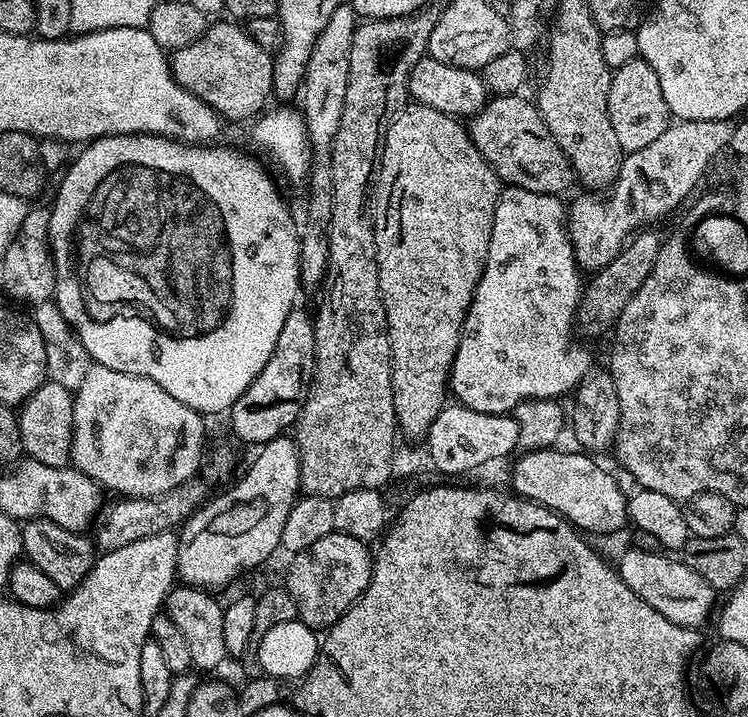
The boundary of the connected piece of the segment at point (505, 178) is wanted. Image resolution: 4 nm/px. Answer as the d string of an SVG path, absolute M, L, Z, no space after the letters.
M520 94L492 96L483 110L467 121L468 137L505 185L547 196L560 196L572 182L574 184L572 165L551 136L537 105L522 97Z

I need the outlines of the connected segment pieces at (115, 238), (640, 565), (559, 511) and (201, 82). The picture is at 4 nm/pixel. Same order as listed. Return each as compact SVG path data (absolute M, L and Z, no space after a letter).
M118 134L103 136L79 149L80 157L67 165L64 181L56 192L56 201L50 204L49 237L52 256L56 263L56 290L54 302L66 322L86 346L95 363L110 370L150 378L166 394L178 398L196 412L227 413L242 398L242 394L258 378L262 366L274 354L282 322L297 307L296 295L302 289L300 278L300 237L298 224L292 221L292 212L284 205L276 184L251 160L240 152L231 152L220 146L184 144L168 136L139 136Z
M629 547L627 551L618 563L620 576L626 586L630 586L630 590L634 590L638 598L642 598L642 602L654 606L654 610L658 610L658 614L662 614L665 620L681 624L684 628L696 628L711 614L712 607L714 612L718 599L716 589L710 586L710 582L706 582L706 578L694 574L694 570L690 570L683 559L671 560L671 555L634 547Z
M559 447L542 448L536 451L525 451L524 457L512 468L511 491L526 500L535 500L543 508L548 508L558 516L563 516L573 528L581 533L616 532L625 523L629 523L629 497L620 489L620 484L600 464L595 464L591 455L583 451L565 451Z
M228 18L220 19L224 20L209 23L203 36L196 41L171 53L172 76L225 121L251 121L269 107L268 99L273 99L274 56L269 49L254 42L247 27Z

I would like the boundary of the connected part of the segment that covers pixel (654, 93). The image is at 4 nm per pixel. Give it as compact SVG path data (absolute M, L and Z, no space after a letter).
M637 58L612 72L608 112L624 154L642 150L642 146L650 146L650 142L658 139L662 130L668 128L670 113L666 106L666 98L662 98L662 85L658 82L658 74L650 70L646 61Z

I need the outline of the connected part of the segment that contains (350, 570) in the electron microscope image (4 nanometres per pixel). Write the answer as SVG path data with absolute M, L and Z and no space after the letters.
M334 531L289 559L286 587L294 598L300 622L315 630L327 630L340 621L372 580L374 556L368 548L365 541Z

